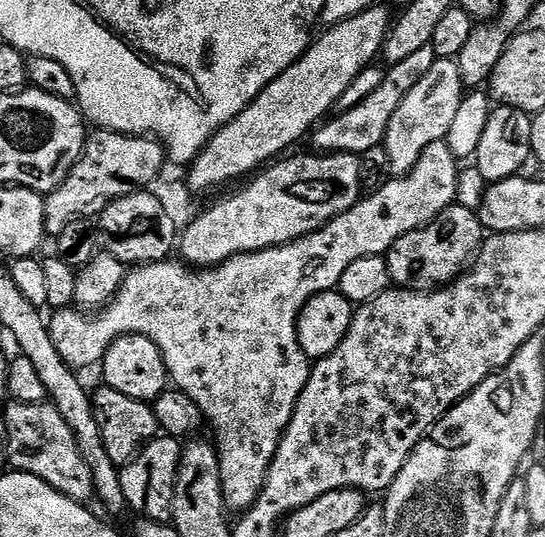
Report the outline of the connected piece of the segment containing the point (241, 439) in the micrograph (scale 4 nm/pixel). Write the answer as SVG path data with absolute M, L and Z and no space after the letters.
M445 140L436 144L428 144L428 148L424 148L420 160L416 160L414 167L403 178L391 177L379 190L359 197L358 202L351 210L336 216L316 232L298 238L294 242L289 242L283 246L273 246L267 250L237 254L226 262L221 262L220 265L209 268L195 268L182 260L177 260L178 262L174 262L175 260L147 262L144 266L135 266L127 273L124 284L120 284L114 299L93 316L87 316L77 308L53 311L52 317L54 319L51 317L48 325L52 340L56 344L56 352L60 352L60 356L64 356L64 360L69 366L73 366L75 371L82 372L85 366L97 367L111 344L116 339L123 338L126 334L139 334L148 340L152 340L152 344L156 344L156 348L160 348L160 352L164 356L169 381L177 389L186 393L188 400L192 400L192 404L196 404L196 408L200 408L202 417L208 423L208 426L214 429L212 441L218 452L220 480L222 481L222 491L224 492L227 511L245 512L256 500L256 496L260 496L262 485L268 476L268 468L276 456L276 448L280 448L280 440L284 436L284 432L294 415L296 404L300 400L300 392L304 392L304 388L308 384L312 362L300 348L300 340L298 339L298 317L304 308L304 304L308 304L308 300L312 296L322 294L325 290L335 289L340 276L344 276L344 271L348 269L348 264L360 260L360 256L385 255L386 251L392 248L392 244L396 244L396 240L400 240L400 236L404 236L421 226L427 226L433 218L440 216L440 212L444 212L444 208L455 205L457 198L454 197L458 194L458 166L460 166L460 159L454 155L452 148Z

